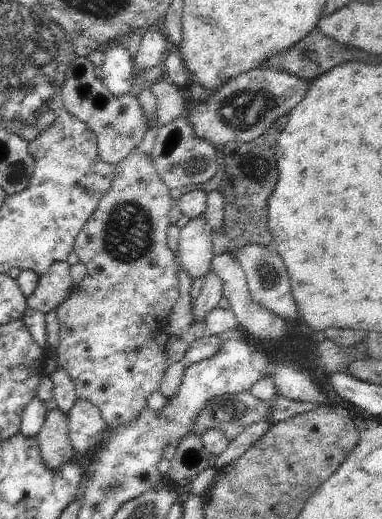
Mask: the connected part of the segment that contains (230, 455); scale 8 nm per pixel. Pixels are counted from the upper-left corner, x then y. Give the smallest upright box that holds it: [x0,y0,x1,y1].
[215,420,272,470]

